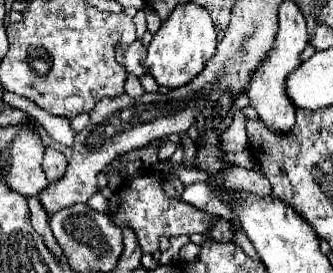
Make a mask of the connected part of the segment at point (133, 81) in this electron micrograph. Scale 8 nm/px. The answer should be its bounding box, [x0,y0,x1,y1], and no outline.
[125,76,143,98]

